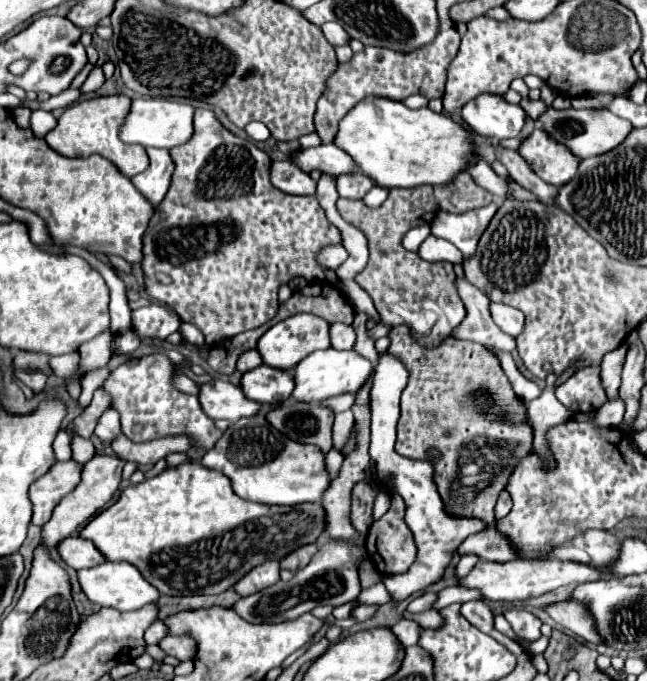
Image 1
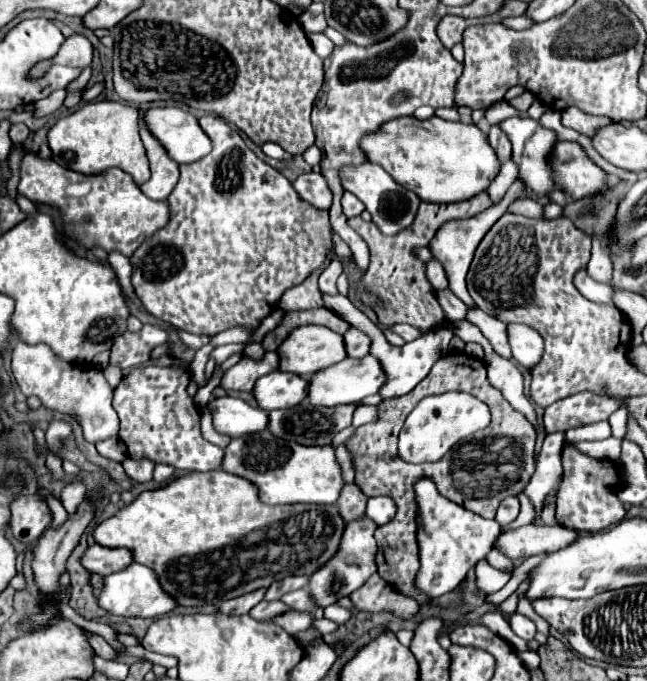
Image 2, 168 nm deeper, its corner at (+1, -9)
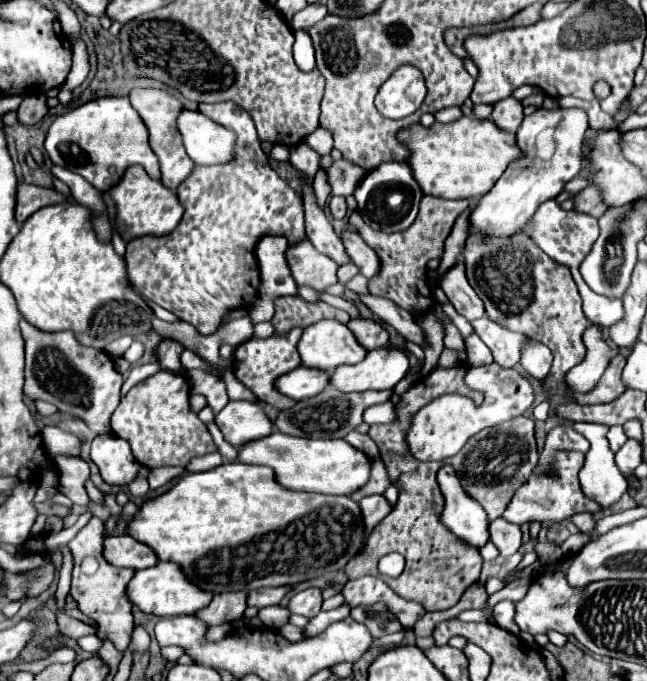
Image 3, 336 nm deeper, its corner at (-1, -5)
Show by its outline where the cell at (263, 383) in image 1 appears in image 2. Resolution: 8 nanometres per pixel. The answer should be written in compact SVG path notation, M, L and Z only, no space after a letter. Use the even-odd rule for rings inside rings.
M273 371L257 381L253 395L259 407L265 411L289 409L305 399L307 387L309 387L309 379L303 379L293 373Z

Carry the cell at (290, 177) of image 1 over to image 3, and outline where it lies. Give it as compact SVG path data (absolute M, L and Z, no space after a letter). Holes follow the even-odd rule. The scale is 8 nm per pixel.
M345 159L335 161L329 169L325 169L327 173L327 183L331 185L331 195L351 195L359 183L359 179L363 177L363 169L355 167L353 163L347 163Z

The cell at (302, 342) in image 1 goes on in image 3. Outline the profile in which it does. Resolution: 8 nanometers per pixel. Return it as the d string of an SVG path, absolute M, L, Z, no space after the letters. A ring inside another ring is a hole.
M323 319L305 327L297 349L303 367L327 373L343 363L359 363L367 353L351 329L335 319Z

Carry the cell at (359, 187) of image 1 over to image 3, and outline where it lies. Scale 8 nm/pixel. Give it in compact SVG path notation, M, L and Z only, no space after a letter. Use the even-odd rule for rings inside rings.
M331 197L329 207L331 207L333 217L345 217L347 215L347 201L345 201L345 197Z

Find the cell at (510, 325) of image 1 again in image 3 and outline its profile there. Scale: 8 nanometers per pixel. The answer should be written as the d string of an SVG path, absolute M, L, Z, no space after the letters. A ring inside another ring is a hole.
M527 339L521 351L521 365L529 375L537 379L545 379L551 369L551 361L553 361L553 355L543 343Z

